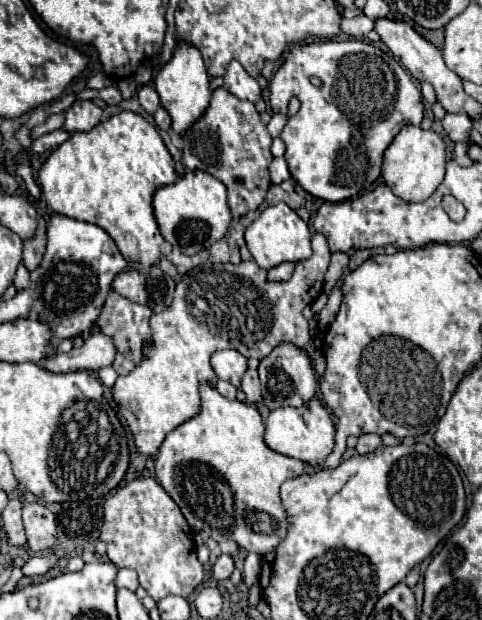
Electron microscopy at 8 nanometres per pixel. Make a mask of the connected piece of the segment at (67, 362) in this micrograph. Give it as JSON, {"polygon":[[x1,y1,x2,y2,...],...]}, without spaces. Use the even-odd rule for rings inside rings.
{"polygon":[[95,332,85,340,81,348,73,348,71,352,63,352,55,356,45,354,39,366,53,374,65,374,65,372,75,372,75,370,97,372,105,366,111,366,113,358,115,358,115,348,109,336]]}

